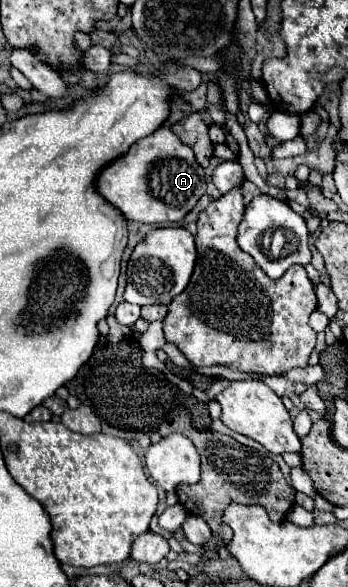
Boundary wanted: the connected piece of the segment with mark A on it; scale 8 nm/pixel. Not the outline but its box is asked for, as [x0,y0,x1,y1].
[98,127,206,223]

